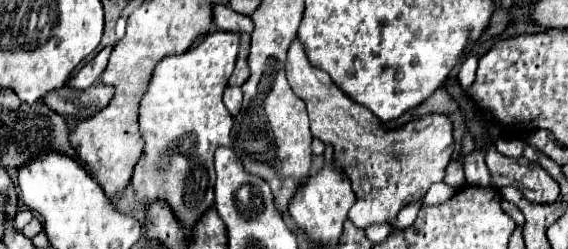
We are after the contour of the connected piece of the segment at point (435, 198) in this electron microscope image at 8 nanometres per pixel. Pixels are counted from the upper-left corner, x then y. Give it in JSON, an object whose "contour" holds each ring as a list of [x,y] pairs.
{"contour":[[[434,183],[432,187],[430,187],[430,193],[424,197],[424,205],[426,203],[430,203],[430,205],[436,205],[436,203],[444,203],[446,199],[450,199],[452,195],[456,193],[456,189],[452,189],[452,187],[448,187],[446,183]]]}

